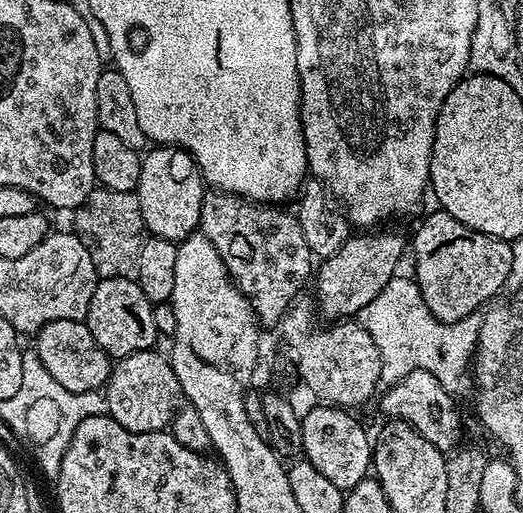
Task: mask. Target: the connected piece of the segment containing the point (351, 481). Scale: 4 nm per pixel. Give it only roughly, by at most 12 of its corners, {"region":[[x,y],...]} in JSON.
{"region":[[350,410],[302,416],[303,455],[349,492],[372,470],[373,439]]}

